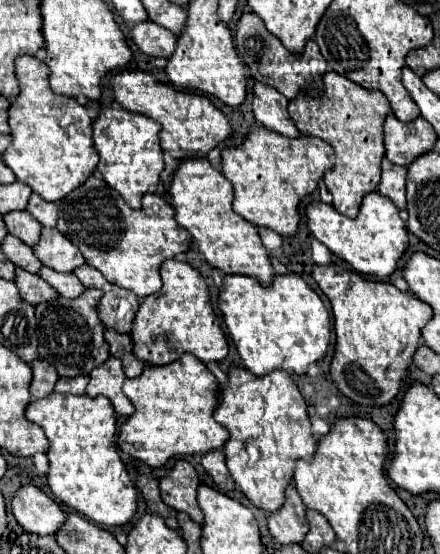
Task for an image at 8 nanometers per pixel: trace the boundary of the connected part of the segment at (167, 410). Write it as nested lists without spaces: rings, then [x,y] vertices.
[[[185,353],[171,365],[145,367],[137,379],[125,379],[123,393],[135,407],[135,413],[123,423],[119,447],[157,469],[179,455],[205,455],[213,449],[223,449],[229,431],[217,425],[213,411],[219,403],[219,383],[203,361]]]

